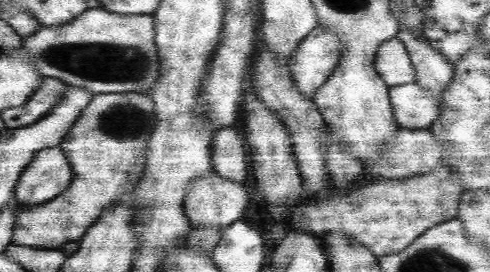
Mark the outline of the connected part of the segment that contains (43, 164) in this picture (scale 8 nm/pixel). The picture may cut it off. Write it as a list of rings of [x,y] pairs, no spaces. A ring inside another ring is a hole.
[[[60,146],[40,150],[18,180],[16,200],[22,204],[46,204],[72,186],[72,164]]]

